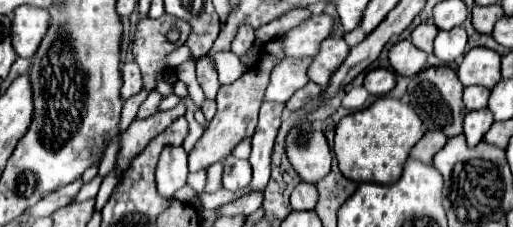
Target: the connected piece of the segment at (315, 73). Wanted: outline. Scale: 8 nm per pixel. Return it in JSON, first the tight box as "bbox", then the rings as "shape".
{"bbox":[307,35,349,87],"shape":[[[333,35],[327,37],[321,43],[319,53],[313,57],[313,61],[307,69],[309,81],[325,87],[331,71],[335,71],[335,67],[339,67],[339,63],[345,59],[347,53],[349,53],[349,45],[343,41],[343,37],[333,37]]]}

